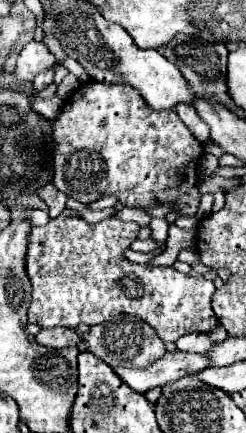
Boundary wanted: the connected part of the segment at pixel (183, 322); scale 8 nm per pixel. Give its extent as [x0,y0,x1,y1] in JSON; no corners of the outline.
[26,208,218,342]

